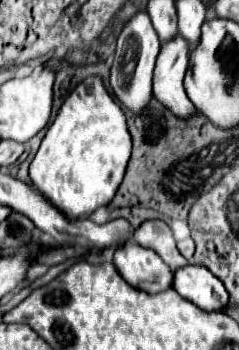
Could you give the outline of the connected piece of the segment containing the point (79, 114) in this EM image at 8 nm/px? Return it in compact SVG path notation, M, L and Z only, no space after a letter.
M88 77L66 97L46 131L30 163L32 187L62 211L66 219L84 219L114 199L124 179L130 149L132 141L120 105L110 97L100 77Z

